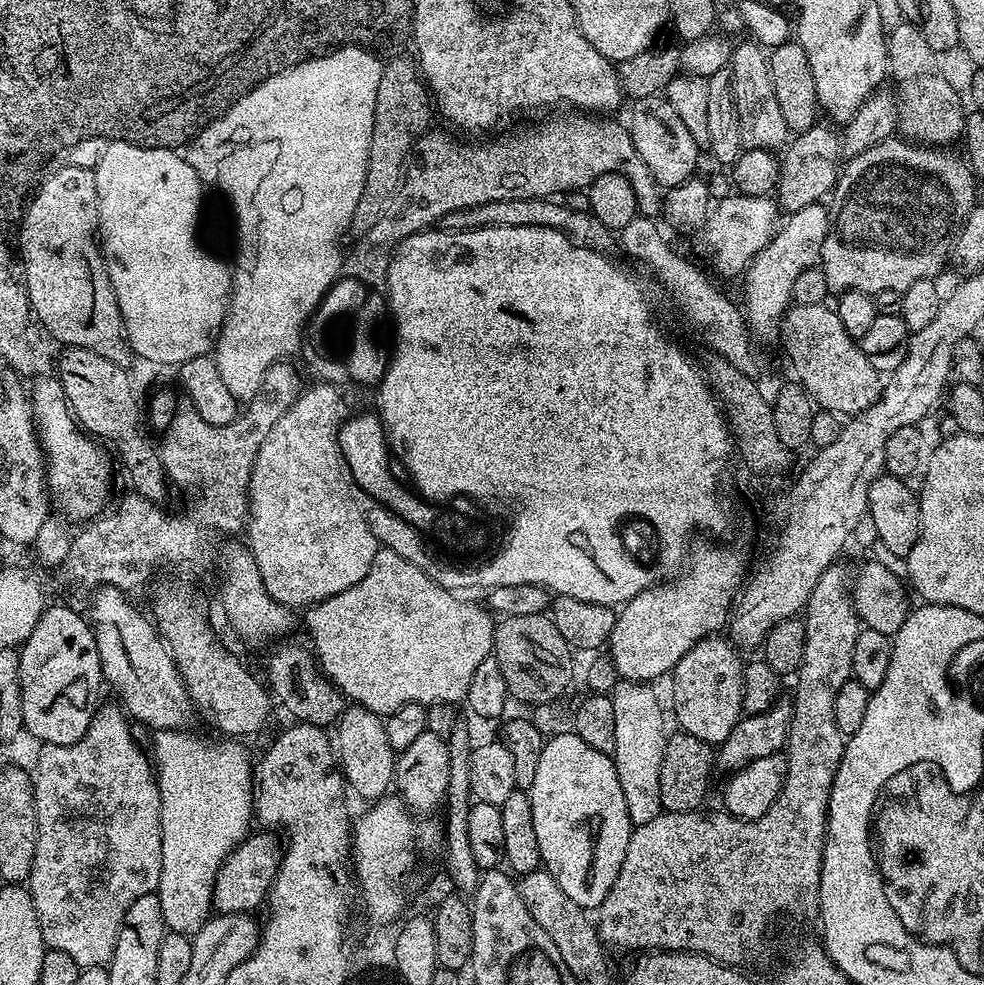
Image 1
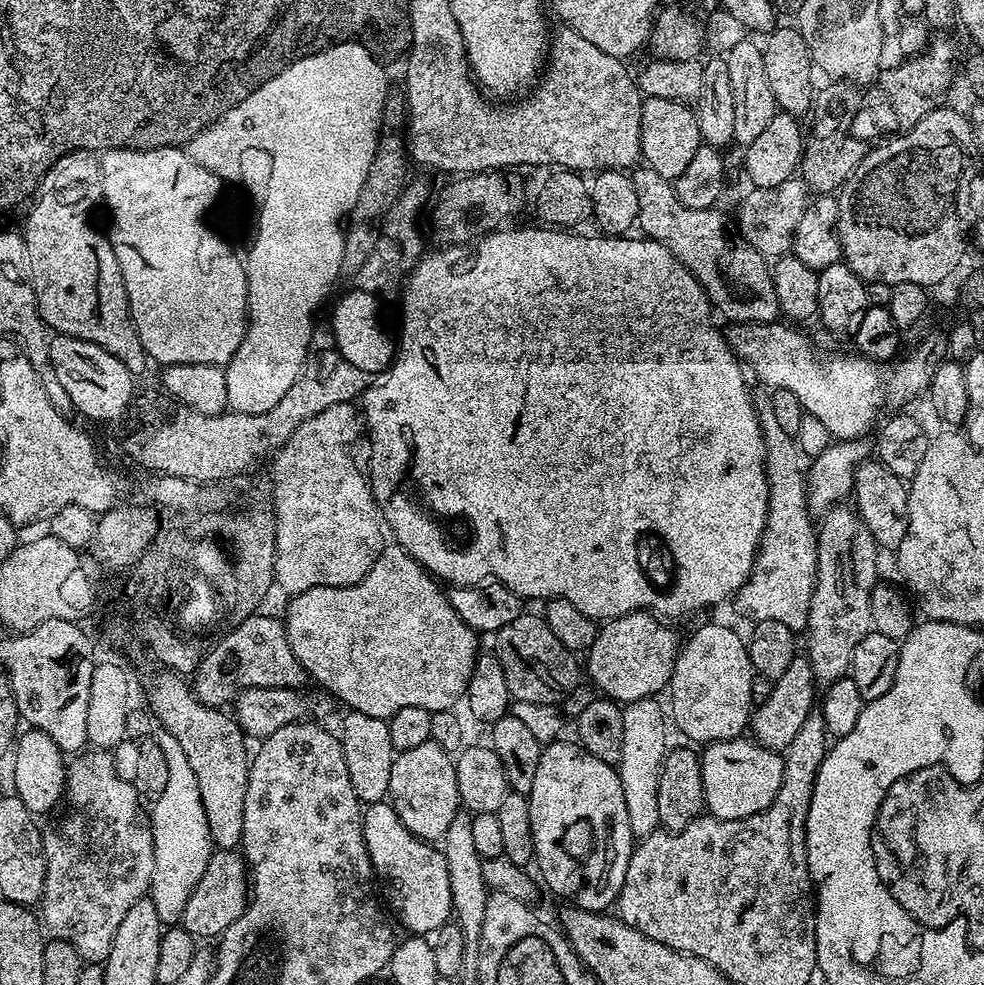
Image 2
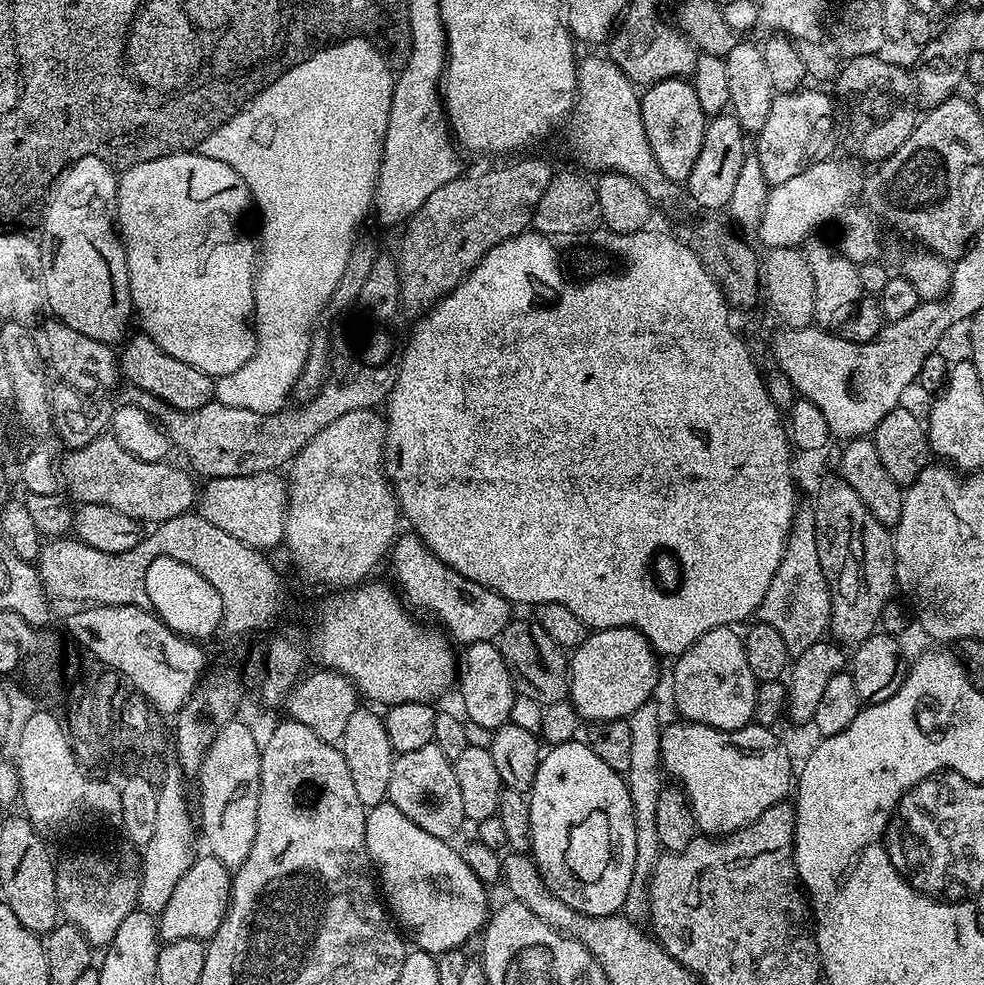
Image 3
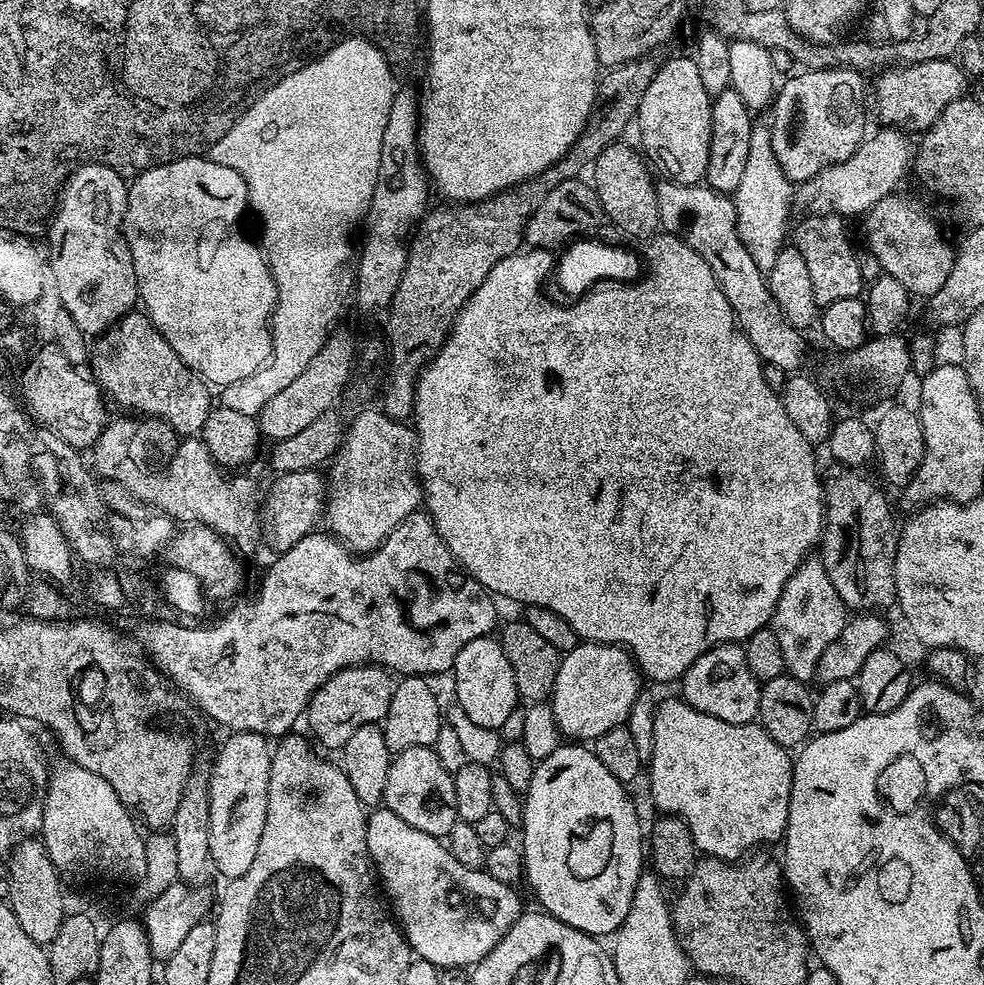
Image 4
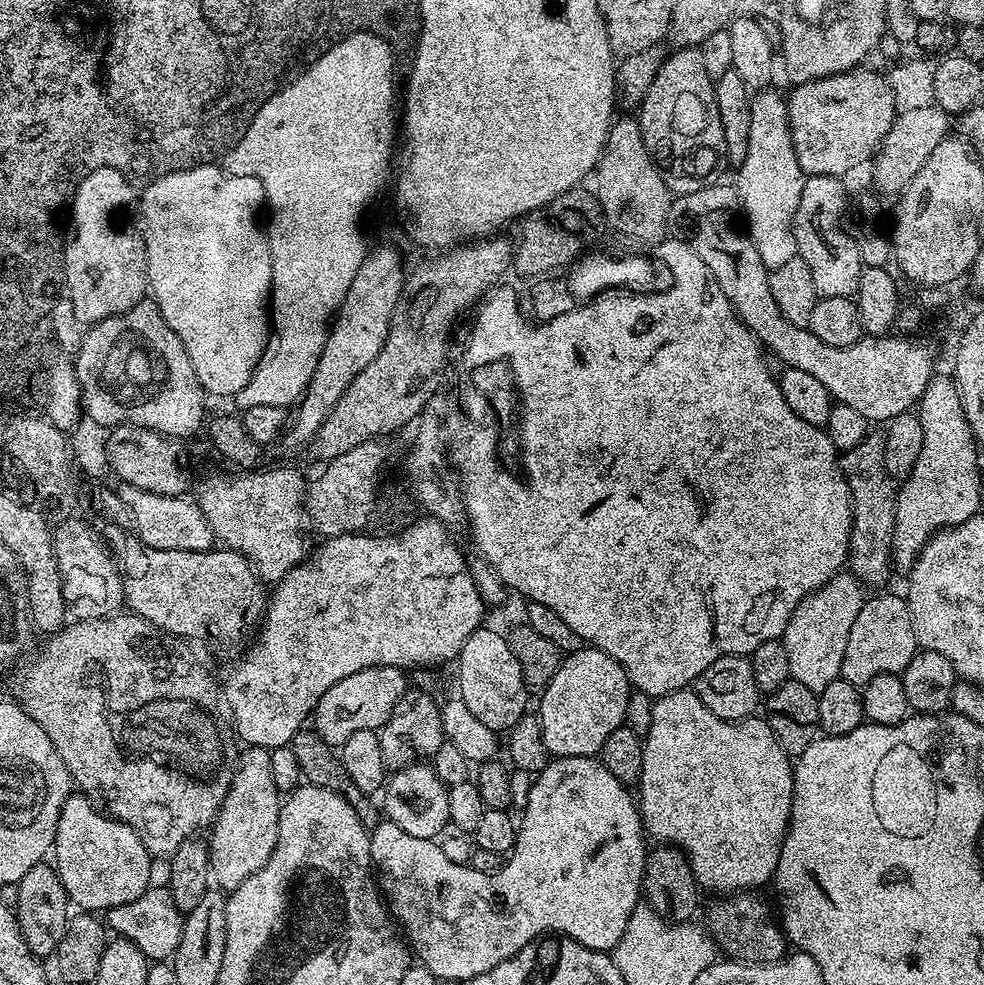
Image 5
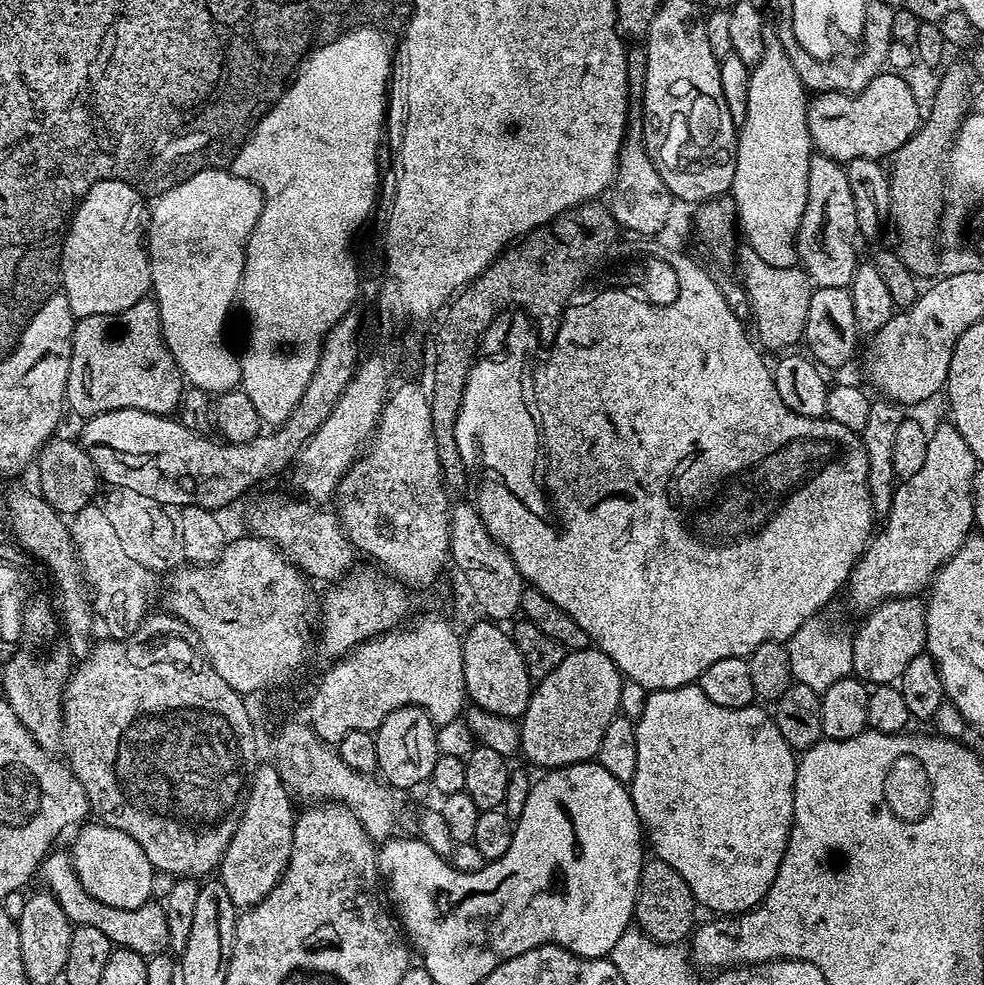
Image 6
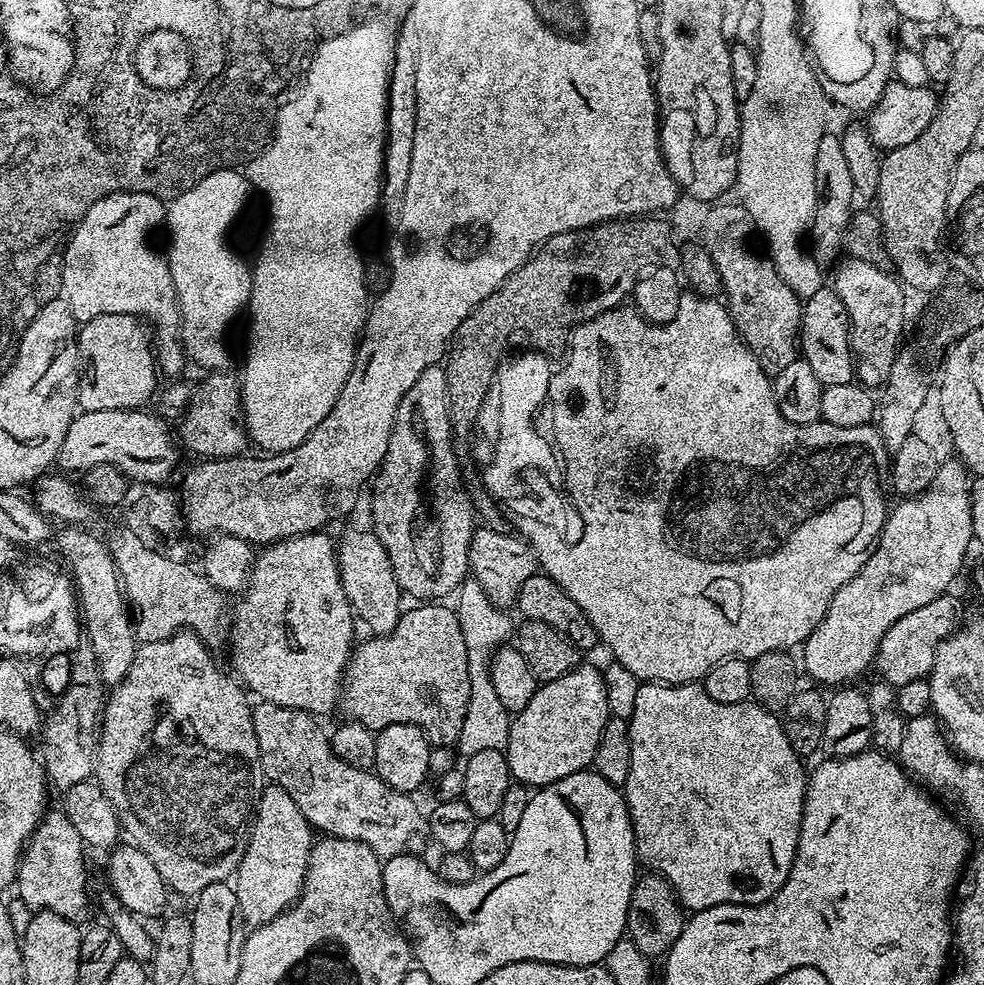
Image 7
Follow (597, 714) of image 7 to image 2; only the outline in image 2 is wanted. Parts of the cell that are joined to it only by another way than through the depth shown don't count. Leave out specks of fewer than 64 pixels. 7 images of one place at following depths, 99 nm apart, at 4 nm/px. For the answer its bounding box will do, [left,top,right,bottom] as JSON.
[586,610,678,705]

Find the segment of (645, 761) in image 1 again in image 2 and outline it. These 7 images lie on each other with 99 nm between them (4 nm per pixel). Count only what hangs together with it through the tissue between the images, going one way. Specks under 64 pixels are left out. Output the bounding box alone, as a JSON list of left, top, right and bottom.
[616,697,668,838]

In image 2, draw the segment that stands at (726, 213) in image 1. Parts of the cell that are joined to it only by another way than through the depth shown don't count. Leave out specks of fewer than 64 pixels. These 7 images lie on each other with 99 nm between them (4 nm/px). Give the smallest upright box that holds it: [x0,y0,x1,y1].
[739,178,810,258]

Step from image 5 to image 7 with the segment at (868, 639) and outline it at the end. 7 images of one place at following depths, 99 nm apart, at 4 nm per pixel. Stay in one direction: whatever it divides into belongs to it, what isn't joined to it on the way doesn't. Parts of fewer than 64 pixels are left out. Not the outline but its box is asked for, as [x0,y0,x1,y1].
[874,594,961,686]

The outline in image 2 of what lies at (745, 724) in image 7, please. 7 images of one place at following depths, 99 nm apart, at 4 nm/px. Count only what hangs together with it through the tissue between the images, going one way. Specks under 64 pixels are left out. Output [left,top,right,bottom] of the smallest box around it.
[699,738,784,820]

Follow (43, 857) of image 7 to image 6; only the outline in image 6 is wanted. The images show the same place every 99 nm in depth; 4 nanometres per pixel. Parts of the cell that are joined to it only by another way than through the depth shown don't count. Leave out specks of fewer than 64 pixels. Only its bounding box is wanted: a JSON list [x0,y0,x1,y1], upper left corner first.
[38,851,168,958]

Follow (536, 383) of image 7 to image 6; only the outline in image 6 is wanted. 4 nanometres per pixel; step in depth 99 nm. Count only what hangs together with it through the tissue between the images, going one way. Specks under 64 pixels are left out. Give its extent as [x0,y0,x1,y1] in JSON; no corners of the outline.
[455,311,549,517]

